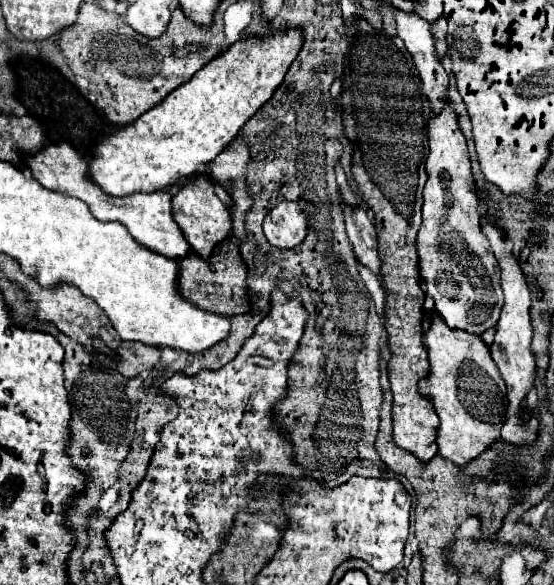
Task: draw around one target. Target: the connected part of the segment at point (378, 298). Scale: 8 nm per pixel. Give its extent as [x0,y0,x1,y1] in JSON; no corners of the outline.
[357,260,385,318]

